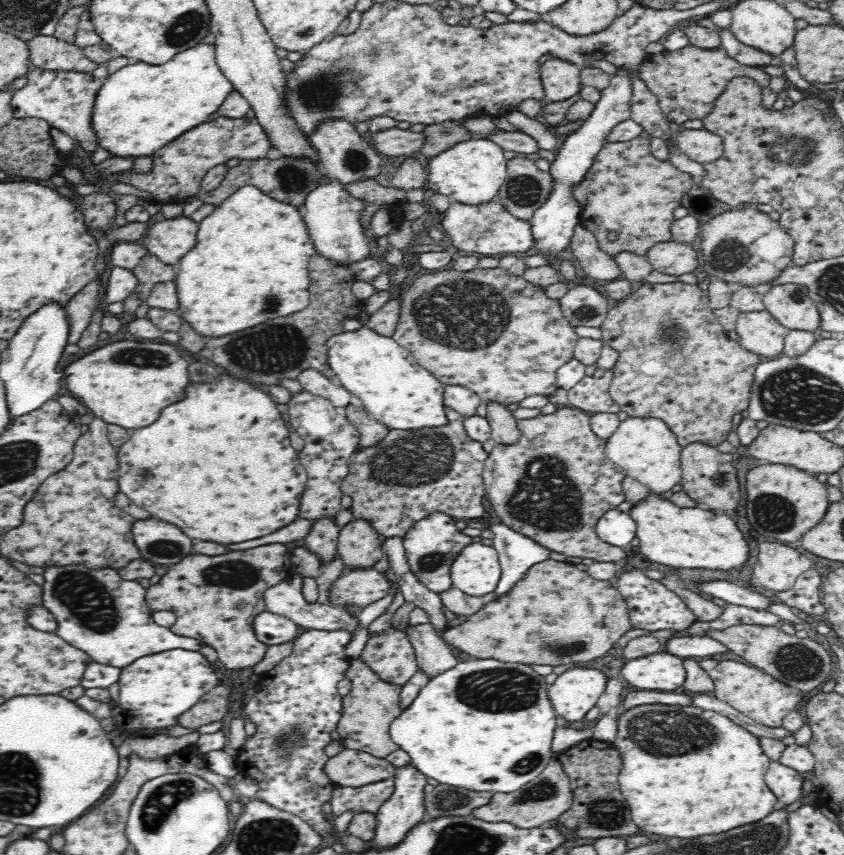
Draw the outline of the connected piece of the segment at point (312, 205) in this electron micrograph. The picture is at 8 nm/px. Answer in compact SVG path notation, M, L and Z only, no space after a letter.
M322 173L320 180L319 188L310 192L306 196L304 206L299 207L317 254L342 267L351 266L350 264L356 261L370 257L370 240L366 237L365 229L360 222L363 202L348 193L344 185L340 185L336 180L330 180L327 174Z

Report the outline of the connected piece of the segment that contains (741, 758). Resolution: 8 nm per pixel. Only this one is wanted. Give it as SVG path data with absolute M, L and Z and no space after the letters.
M645 704L625 710L617 721L616 740L614 740L613 744L620 753L622 762L624 762L624 768L622 768L622 772L619 772L617 781L622 796L626 799L630 810L632 810L631 815L634 818L634 822L644 832L652 832L652 834L660 834L660 836L668 836L668 838L698 838L698 836L706 836L706 834L722 834L722 832L728 832L732 828L740 828L740 826L758 822L758 820L766 818L779 806L777 796L765 783L765 774L772 760L762 750L758 736L748 732L727 716L722 716L718 712L704 710L694 705Z

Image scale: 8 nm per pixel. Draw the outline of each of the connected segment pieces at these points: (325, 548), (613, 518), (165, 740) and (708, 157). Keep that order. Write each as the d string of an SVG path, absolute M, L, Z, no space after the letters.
M335 516L312 522L312 530L304 537L304 546L322 559L322 564L330 562L336 552L339 532Z
M614 508L602 516L603 518L596 524L596 531L604 542L622 547L634 540L637 534L637 525L629 513Z
M194 729L193 733L178 737L156 734L132 735L117 748L117 751L121 758L128 758L133 752L142 759L157 759L176 751L182 751L186 747L195 746L200 735L197 729Z
M704 128L678 131L674 137L680 150L700 164L714 162L722 156L723 138Z

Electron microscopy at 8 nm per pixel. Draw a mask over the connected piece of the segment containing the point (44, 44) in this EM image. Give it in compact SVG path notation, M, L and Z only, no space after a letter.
M34 36L27 42L34 68L48 71L84 71L91 73L98 64L88 59L78 46L67 44L55 36Z

